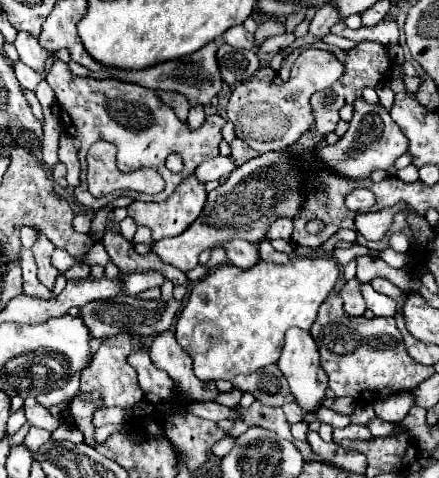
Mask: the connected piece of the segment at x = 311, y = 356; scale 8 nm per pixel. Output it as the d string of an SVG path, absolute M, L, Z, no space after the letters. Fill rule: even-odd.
M291 328L285 334L285 344L281 350L281 358L277 362L279 370L285 374L291 394L295 396L295 402L301 406L305 414L313 414L319 410L321 402L325 400L325 390L327 390L327 374L323 374L321 364L319 364L319 350L315 342L311 340L311 334L299 328Z

